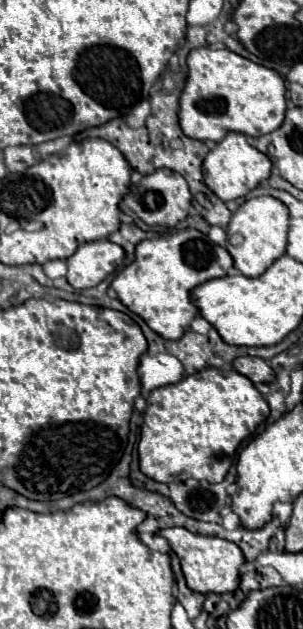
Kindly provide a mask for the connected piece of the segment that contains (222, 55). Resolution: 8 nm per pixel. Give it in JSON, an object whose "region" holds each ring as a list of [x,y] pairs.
{"region":[[[199,47],[187,57],[187,83],[181,93],[179,123],[185,135],[221,141],[229,131],[259,137],[281,127],[287,109],[285,77],[275,69],[245,59],[227,47]]]}

